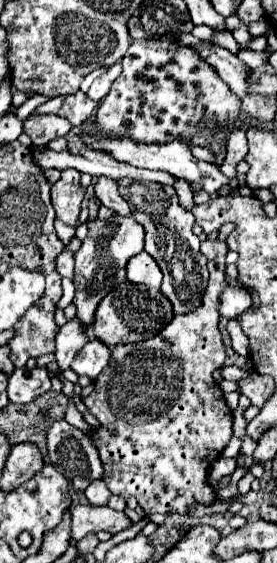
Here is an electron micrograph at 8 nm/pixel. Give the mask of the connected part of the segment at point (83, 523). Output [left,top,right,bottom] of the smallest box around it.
[71,505,133,541]

